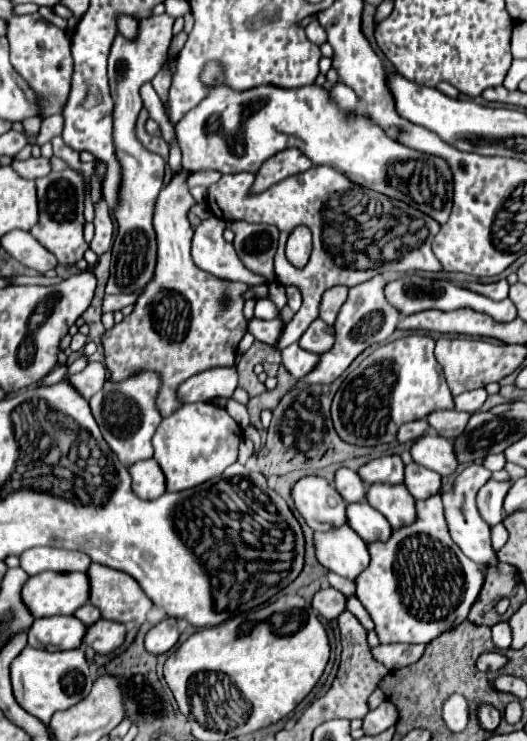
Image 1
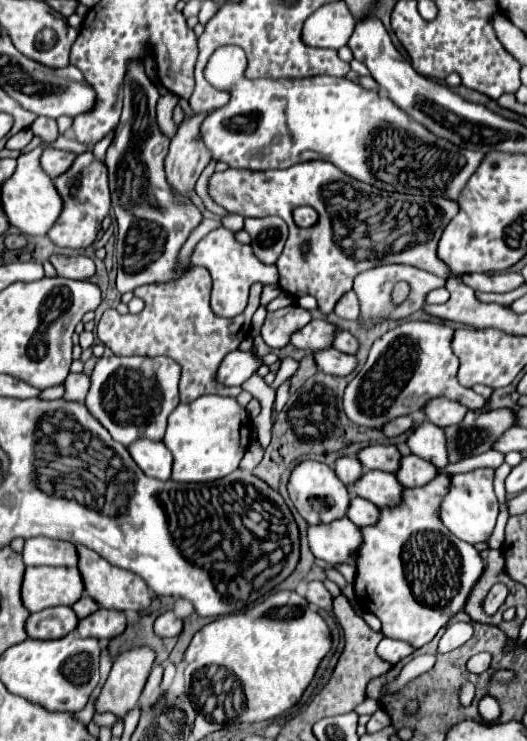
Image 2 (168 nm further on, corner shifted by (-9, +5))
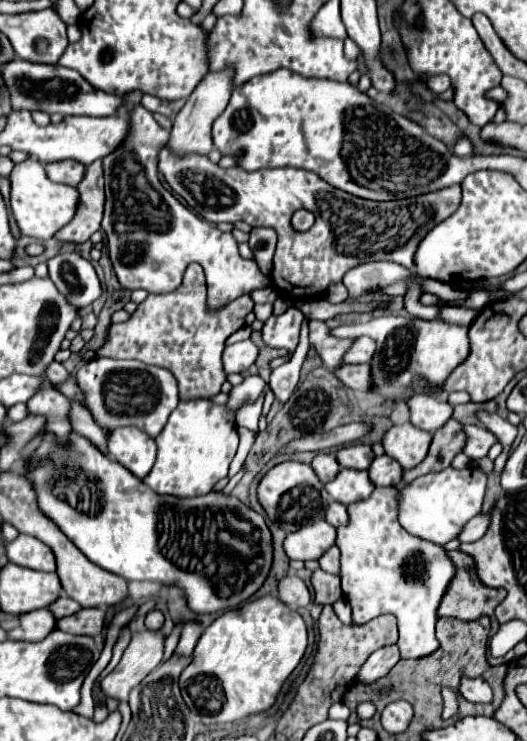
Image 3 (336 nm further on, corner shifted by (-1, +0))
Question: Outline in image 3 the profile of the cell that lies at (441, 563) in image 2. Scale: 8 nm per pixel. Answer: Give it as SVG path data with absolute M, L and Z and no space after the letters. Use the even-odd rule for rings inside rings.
M377 487L365 501L357 501L353 505L347 505L349 521L347 525L337 529L337 547L341 549L341 591L345 601L351 605L351 617L355 625L363 625L379 615L391 613L397 617L399 627L399 641L397 647L401 651L401 659L417 659L431 655L439 641L435 637L435 623L437 623L437 607L439 601L449 585L449 581L455 575L453 563L447 559L445 549L423 541L419 537L409 535L399 523L397 523L397 489L393 487Z

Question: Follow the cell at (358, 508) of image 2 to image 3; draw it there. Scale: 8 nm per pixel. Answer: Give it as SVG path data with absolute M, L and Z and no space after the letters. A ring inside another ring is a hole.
M329 503L329 509L325 511L325 521L329 521L333 527L347 523L347 509L341 503Z

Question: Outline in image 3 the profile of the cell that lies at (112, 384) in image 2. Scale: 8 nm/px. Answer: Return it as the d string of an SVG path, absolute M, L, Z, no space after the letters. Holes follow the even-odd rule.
M95 357L87 361L77 371L77 381L81 389L85 389L87 405L93 413L95 423L107 433L117 427L133 425L157 437L165 427L171 411L179 403L179 389L177 379L169 369L147 365L141 361L117 361Z

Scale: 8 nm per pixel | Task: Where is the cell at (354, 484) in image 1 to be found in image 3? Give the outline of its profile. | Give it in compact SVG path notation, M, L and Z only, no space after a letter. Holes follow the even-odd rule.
M317 453L315 459L311 461L311 467L317 473L317 477L321 479L321 483L331 481L339 473L339 463L335 461L335 455L331 453Z

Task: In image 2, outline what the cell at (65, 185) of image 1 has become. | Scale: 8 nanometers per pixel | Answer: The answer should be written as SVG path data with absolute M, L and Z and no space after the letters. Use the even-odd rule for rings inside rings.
M85 152L75 158L73 168L69 168L69 172L53 178L53 184L63 200L63 210L61 216L57 218L57 224L53 224L53 228L47 232L49 240L61 248L73 248L73 250L89 248L95 242L97 232L101 230L103 218L109 214L111 200L109 200L107 168L99 160L95 160L91 152Z

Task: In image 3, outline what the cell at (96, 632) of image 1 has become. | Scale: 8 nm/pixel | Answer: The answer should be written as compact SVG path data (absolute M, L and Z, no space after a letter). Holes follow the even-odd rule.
M89 607L73 613L73 617L57 619L57 629L71 635L89 635L99 637L105 625L105 607Z

